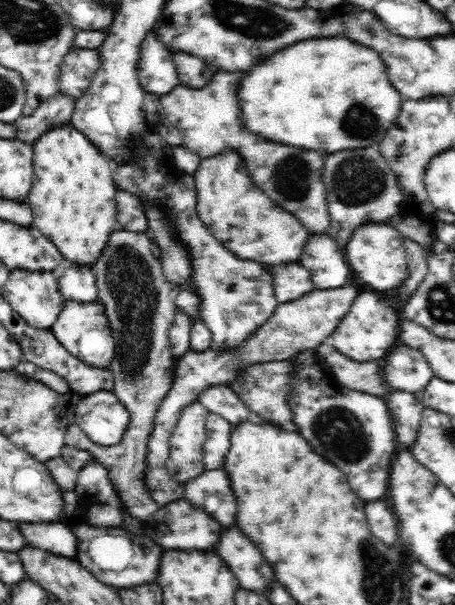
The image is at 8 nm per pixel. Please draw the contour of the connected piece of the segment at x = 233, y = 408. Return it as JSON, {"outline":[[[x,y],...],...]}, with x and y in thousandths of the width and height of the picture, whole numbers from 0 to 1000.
{"outline":[[[468,636],[444,645],[431,658],[455,678],[479,684],[510,702],[541,696],[549,679],[523,656],[519,646],[503,638]]]}

